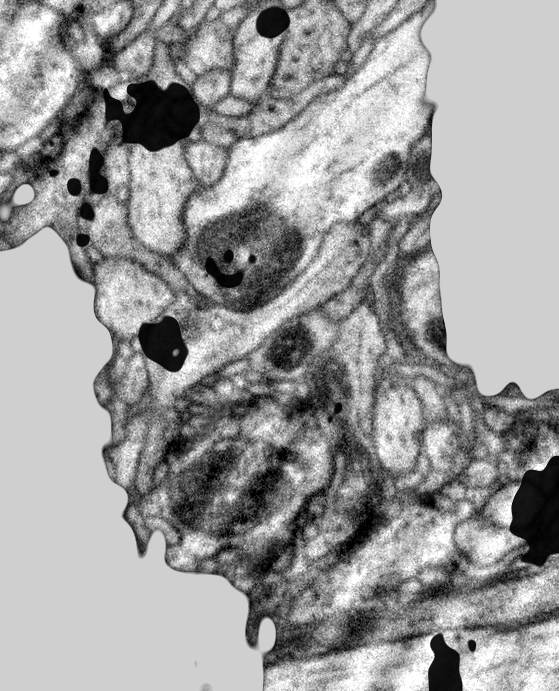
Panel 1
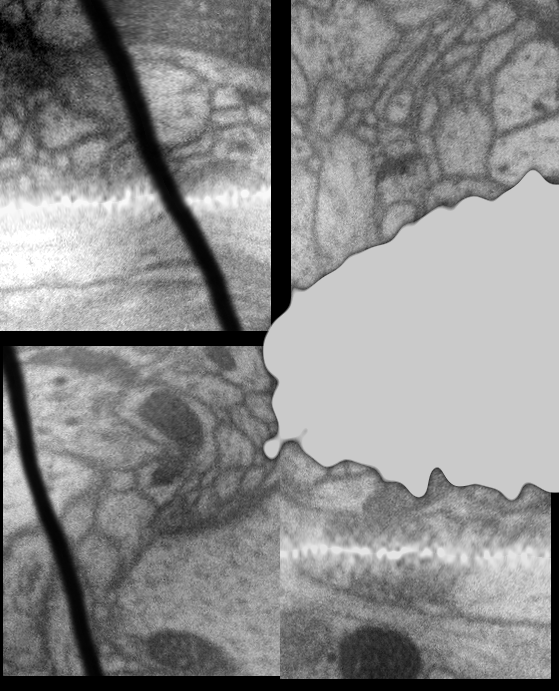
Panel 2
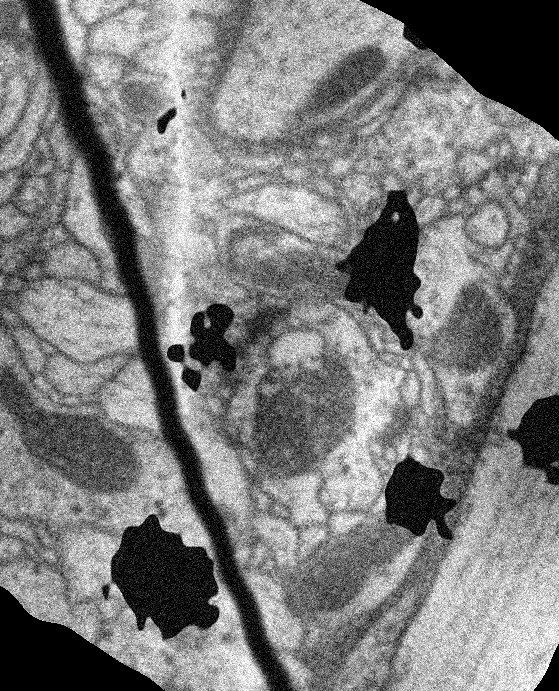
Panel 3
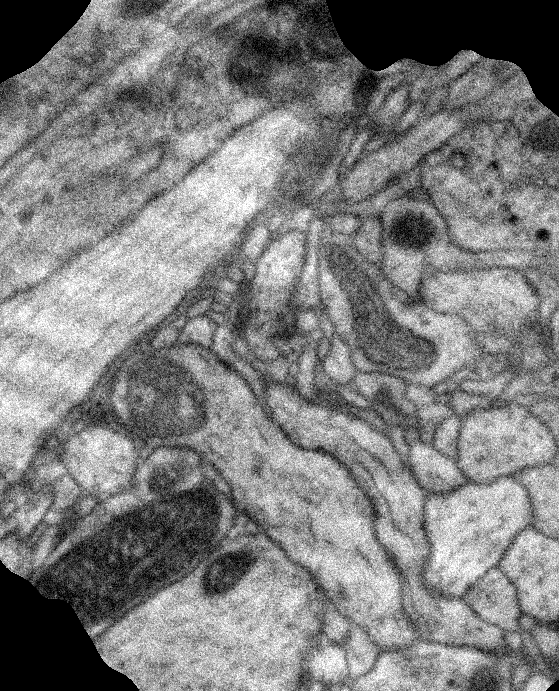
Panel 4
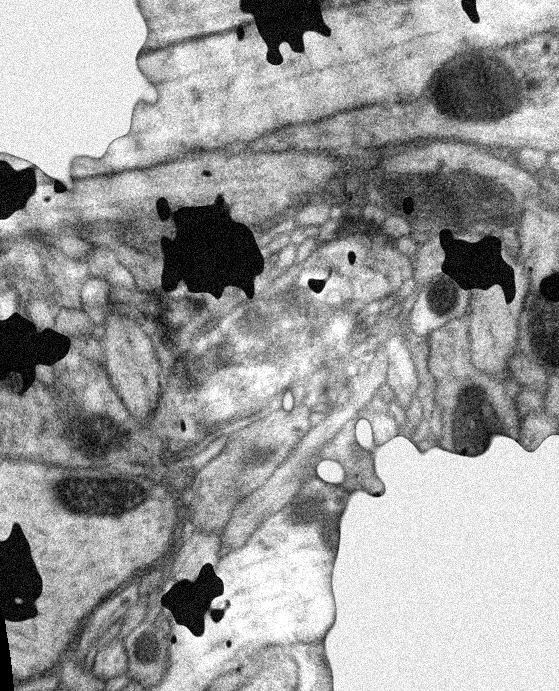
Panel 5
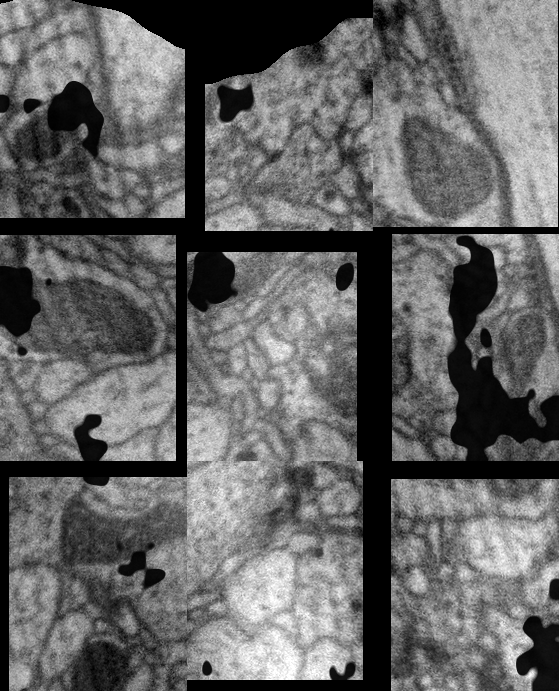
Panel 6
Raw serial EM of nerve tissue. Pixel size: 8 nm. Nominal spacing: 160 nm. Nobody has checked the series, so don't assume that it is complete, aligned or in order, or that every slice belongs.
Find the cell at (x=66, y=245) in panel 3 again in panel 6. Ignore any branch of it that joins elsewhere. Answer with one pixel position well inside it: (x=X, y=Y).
(x=59, y=375)

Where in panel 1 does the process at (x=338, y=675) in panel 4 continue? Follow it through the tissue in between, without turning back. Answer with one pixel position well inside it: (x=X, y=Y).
(x=191, y=340)

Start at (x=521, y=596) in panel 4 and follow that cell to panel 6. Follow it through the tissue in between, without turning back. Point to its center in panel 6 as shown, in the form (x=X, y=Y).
(x=134, y=396)

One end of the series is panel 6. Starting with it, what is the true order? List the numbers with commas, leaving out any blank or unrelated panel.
6, 3, 1, 5, 2, 4

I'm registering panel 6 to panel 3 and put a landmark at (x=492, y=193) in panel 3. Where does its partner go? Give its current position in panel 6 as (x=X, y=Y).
(x=377, y=42)

